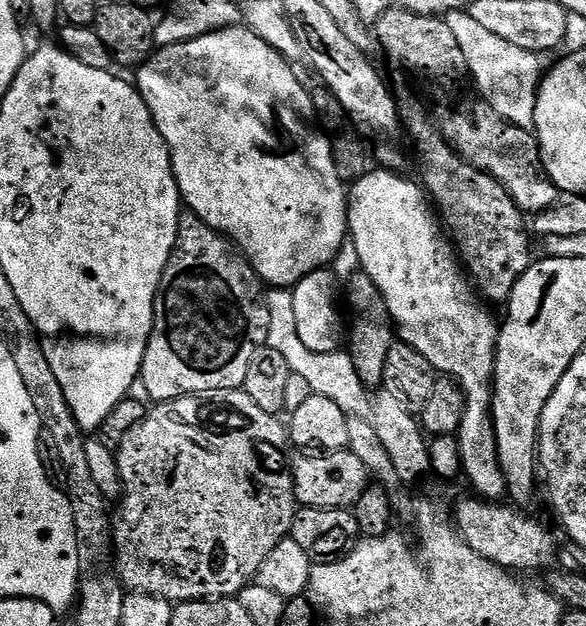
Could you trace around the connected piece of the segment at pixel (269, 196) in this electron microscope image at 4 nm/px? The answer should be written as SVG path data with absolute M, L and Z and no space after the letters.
M230 27L196 37L193 41L181 41L178 45L166 45L158 48L153 56L136 70L137 78L135 78L135 84L141 93L143 103L147 103L147 107L155 119L155 127L159 127L159 135L163 135L169 148L169 158L173 160L173 174L181 192L184 208L199 219L203 219L203 223L207 223L207 227L211 227L216 233L223 234L238 249L242 250L253 264L253 270L257 272L258 277L269 287L292 287L317 269L332 266L338 253L346 248L349 237L347 185L346 182L339 179L339 171L335 171L333 142L312 120L309 122L305 118L314 116L313 98L310 90L308 88L305 90L297 82L297 73L293 69L296 68L286 61L282 53L272 49L248 27Z

